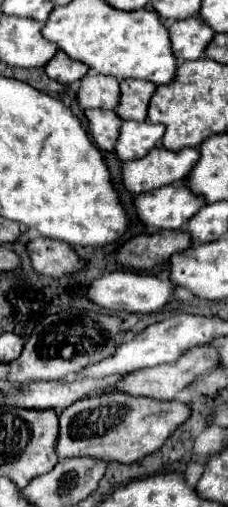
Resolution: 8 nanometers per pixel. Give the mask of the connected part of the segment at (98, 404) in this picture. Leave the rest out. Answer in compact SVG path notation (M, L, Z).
M109 393L79 399L59 417L59 437L55 453L59 459L93 457L99 461L135 463L157 451L165 439L189 417L189 405L177 401L153 401L147 397L129 397L127 393Z

